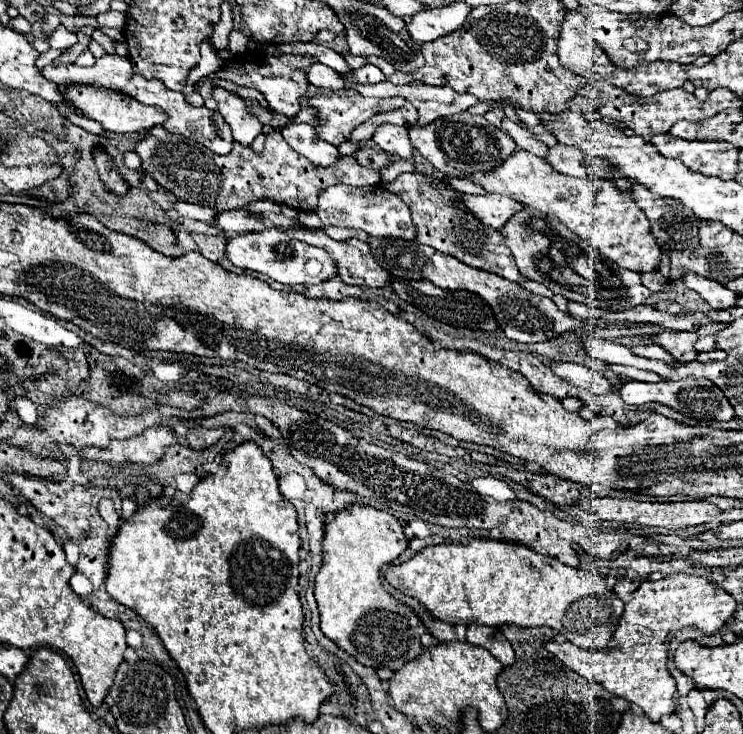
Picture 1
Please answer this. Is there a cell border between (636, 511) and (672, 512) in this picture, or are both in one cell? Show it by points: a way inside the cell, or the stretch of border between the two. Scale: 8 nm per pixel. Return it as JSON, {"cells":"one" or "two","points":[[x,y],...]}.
{"cells":"one","points":[[661,507]]}

